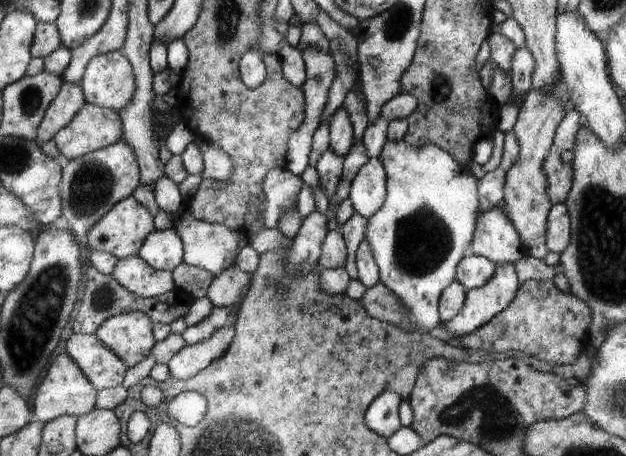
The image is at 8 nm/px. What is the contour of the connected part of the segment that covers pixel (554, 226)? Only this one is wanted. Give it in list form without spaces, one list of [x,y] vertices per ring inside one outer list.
[[[564,203],[551,206],[546,217],[545,249],[559,255],[569,243],[570,223]]]

